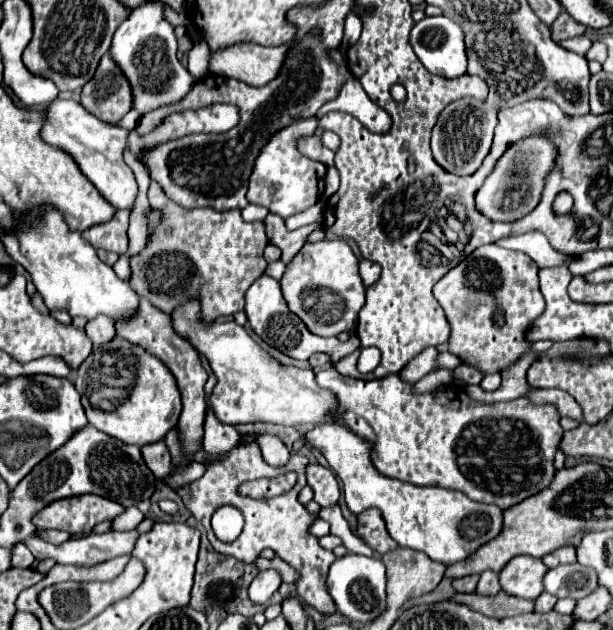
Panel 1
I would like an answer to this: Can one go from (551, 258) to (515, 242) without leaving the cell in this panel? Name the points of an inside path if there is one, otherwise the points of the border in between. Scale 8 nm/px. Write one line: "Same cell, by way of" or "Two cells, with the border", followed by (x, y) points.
Same cell, by way of (533, 244)

